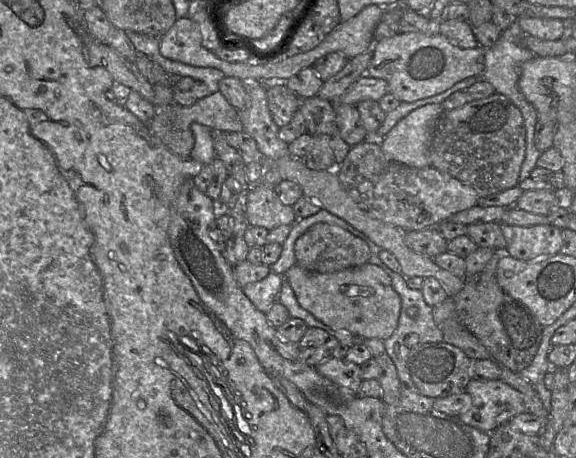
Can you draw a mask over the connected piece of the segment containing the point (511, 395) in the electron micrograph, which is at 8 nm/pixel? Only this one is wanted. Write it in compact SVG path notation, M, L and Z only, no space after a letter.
M472 379L465 391L470 396L470 406L459 418L463 423L485 433L490 434L512 417L524 412L521 393L500 379Z

